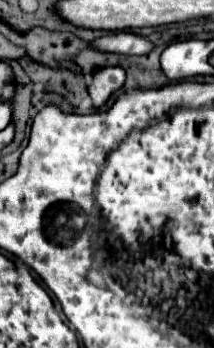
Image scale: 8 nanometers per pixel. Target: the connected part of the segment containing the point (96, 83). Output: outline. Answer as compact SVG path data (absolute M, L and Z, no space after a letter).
M108 67L92 73L92 83L88 87L88 93L92 97L94 107L106 105L112 93L124 87L124 81L126 81L126 73L122 67Z

